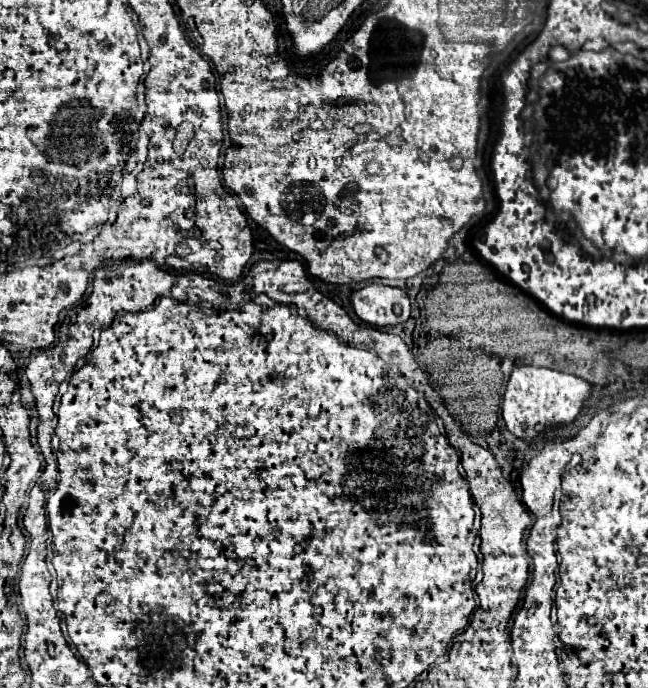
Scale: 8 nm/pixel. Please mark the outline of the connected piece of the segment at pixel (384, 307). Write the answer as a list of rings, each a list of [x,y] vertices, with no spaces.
[[[367,284],[351,292],[351,306],[363,322],[379,328],[401,324],[411,312],[407,292],[383,284]]]

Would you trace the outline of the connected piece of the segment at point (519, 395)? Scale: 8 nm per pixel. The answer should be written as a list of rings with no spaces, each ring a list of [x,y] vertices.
[[[527,360],[525,364],[503,362],[503,376],[505,375],[508,375],[509,384],[505,384],[505,392],[501,396],[501,416],[503,402],[505,426],[517,438],[536,438],[544,432],[545,426],[571,424],[579,416],[581,406],[585,404],[585,400],[589,400],[595,388],[591,382],[575,374],[565,374],[551,368],[537,368],[536,364],[527,364]]]

